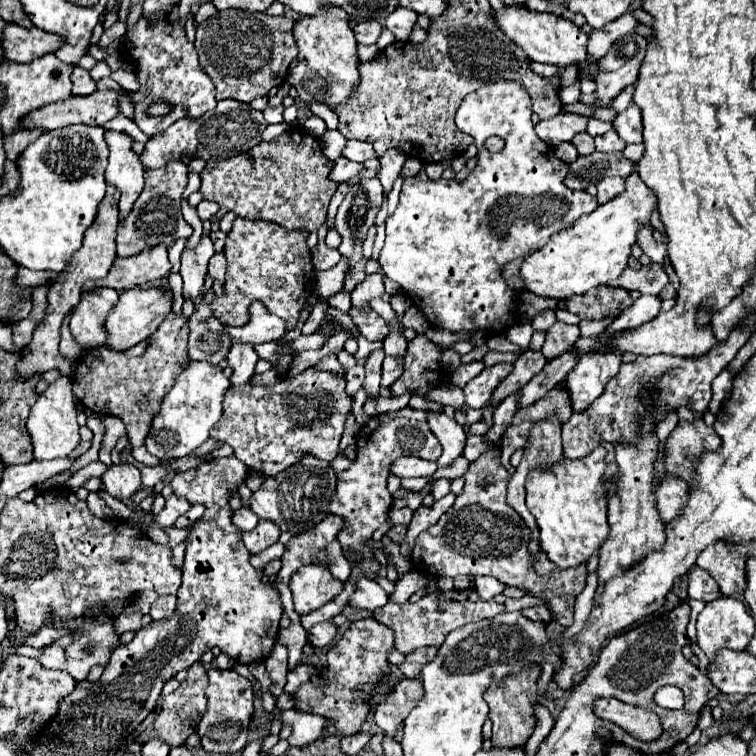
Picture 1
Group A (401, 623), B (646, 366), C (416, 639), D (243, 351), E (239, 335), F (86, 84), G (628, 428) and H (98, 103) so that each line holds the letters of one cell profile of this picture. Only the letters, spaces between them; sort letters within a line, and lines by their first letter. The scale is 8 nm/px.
A C
B G
D
E
F
H

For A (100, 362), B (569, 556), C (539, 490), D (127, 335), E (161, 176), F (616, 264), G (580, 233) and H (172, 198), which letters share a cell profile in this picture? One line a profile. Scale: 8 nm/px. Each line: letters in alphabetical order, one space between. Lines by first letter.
A
B C
D
E H
F G

